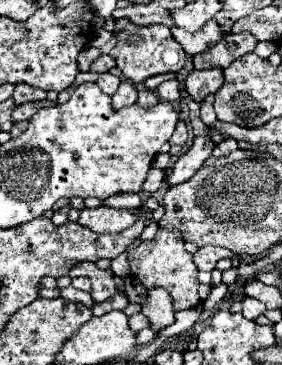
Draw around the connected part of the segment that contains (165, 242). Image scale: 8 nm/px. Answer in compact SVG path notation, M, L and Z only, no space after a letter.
M159 228L157 236L149 242L141 242L137 248L127 252L129 258L129 266L131 266L131 276L137 278L137 282L141 286L145 286L147 290L151 288L165 288L171 298L173 298L173 310L187 310L187 308L195 308L201 300L197 294L199 288L199 280L197 280L197 266L193 264L193 256L183 248L183 236L181 232L169 232Z

